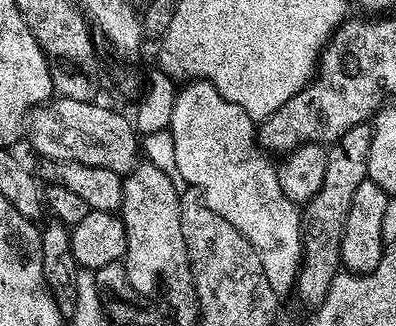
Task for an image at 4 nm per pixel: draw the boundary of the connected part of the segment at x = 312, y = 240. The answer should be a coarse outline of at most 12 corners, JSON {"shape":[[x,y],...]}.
{"shape":[[371,127],[327,147],[325,181],[301,215],[297,295],[320,307],[341,274],[341,237],[367,178]]}

